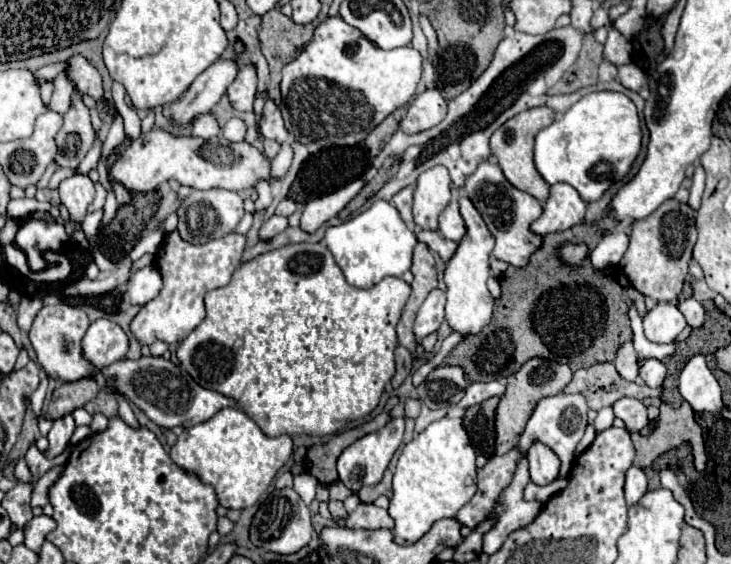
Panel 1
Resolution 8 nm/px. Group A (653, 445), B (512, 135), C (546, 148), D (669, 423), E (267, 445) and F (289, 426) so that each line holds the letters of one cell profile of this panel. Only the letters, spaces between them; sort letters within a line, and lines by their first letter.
A D
B
C
E
F

